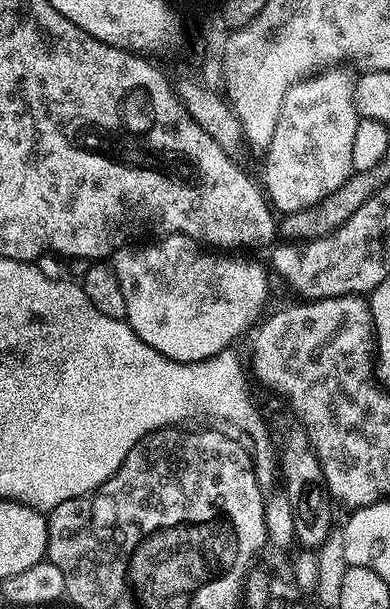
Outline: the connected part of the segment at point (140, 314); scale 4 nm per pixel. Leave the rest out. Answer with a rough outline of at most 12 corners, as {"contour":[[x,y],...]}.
{"contour":[[188,234],[113,255],[125,321],[175,362],[260,321],[259,262]]}

